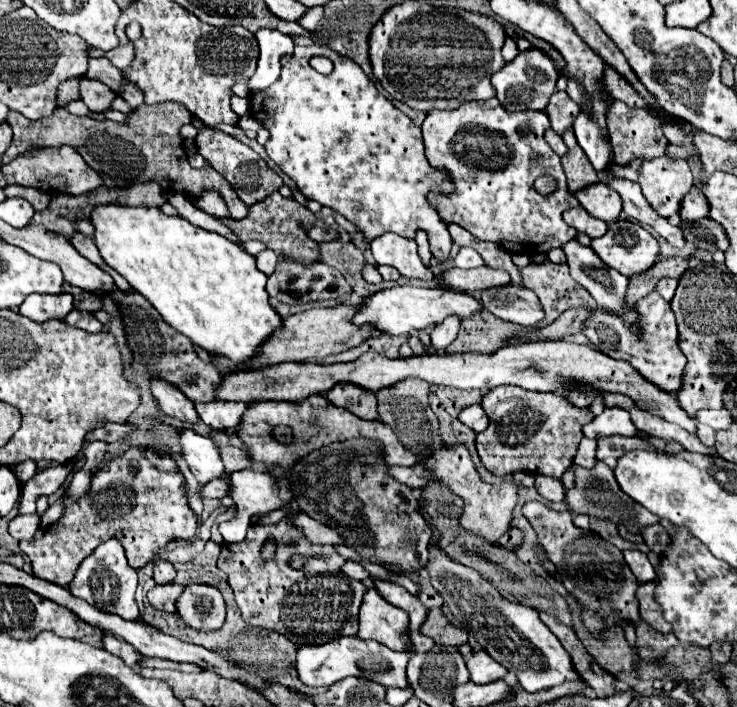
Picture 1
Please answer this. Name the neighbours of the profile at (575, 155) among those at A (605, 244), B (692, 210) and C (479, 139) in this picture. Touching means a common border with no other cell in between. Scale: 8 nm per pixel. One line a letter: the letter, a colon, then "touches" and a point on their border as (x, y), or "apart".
A: apart
B: apart
C: touches (565, 176)

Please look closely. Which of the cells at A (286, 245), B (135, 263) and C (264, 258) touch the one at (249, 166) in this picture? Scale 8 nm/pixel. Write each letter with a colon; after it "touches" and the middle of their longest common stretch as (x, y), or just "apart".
A: touches (264, 198)
B: apart
C: apart

